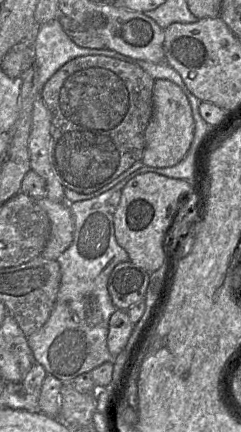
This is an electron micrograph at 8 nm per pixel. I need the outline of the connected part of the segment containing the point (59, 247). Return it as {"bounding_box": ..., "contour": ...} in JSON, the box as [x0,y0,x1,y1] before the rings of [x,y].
{"bounding_box":[35,196,74,260],"contour":[[[47,196],[35,199],[37,204],[45,210],[51,223],[50,236],[41,256],[57,260],[73,241],[74,222],[69,204],[66,201],[55,202]]]}

